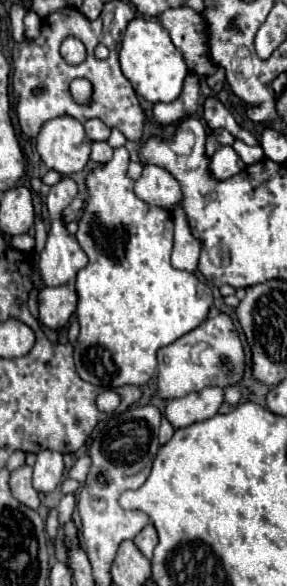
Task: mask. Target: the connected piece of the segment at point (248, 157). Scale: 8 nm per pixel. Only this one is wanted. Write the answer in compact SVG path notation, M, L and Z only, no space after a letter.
M235 140L233 144L233 150L239 154L239 158L249 166L253 162L261 162L263 160L263 150L259 146L247 146L245 142L241 140Z

